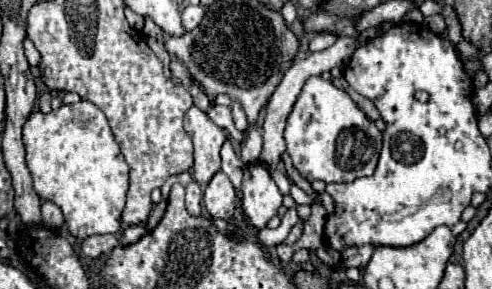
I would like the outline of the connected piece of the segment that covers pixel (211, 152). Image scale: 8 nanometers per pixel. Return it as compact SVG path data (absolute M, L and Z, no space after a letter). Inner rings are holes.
M198 107L188 109L184 129L194 143L194 179L200 185L208 185L220 171L220 149L226 141L226 131L212 123Z

